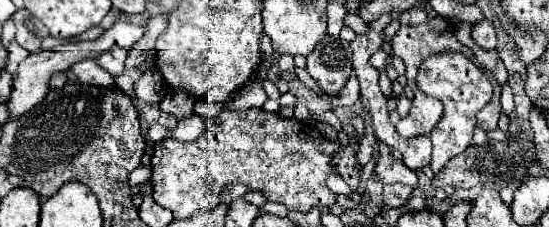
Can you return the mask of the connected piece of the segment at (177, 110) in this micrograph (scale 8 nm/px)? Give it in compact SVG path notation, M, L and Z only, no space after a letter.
M176 91L176 93L168 93L164 97L164 101L160 103L160 109L166 113L172 113L178 119L186 119L190 115L194 115L194 99L184 93L184 91Z

